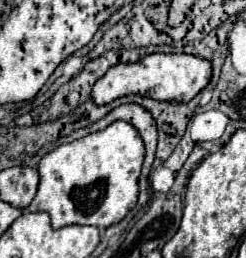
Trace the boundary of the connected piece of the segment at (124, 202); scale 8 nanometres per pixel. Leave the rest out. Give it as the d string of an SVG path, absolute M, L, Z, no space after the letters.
M115 121L109 127L89 133L73 143L61 145L55 151L47 153L39 161L39 191L29 205L29 211L45 211L51 215L51 225L55 229L65 225L93 225L93 227L111 227L119 223L137 203L139 197L139 173L145 157L145 145L133 125L127 121Z

